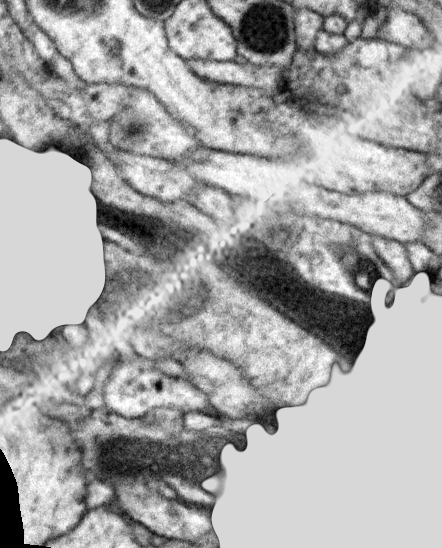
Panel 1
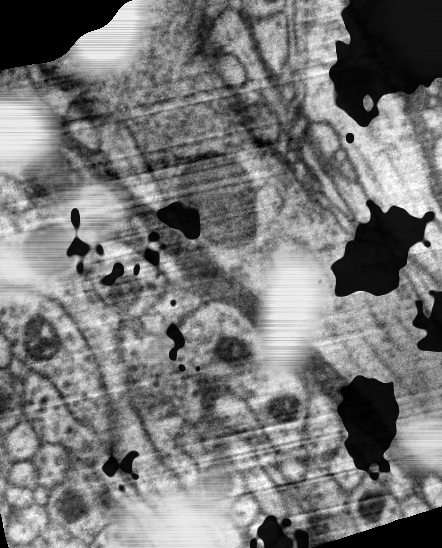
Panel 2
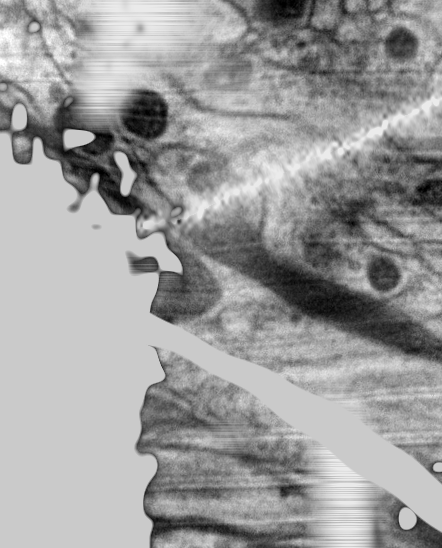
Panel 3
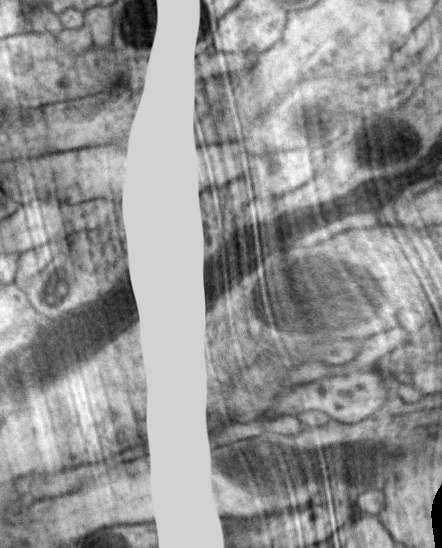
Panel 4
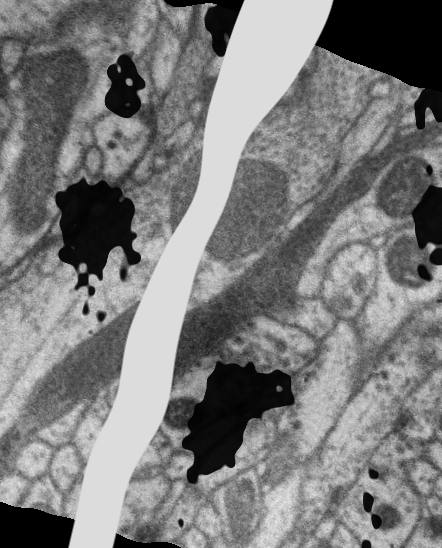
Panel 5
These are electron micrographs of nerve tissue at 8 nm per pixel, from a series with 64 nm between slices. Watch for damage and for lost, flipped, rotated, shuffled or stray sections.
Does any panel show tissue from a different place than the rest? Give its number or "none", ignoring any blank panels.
none

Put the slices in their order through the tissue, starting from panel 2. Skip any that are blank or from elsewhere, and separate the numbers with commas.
2, 3, 5, 4, 1

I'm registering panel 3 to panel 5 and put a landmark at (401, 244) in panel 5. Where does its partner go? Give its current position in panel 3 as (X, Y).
(131, 124)

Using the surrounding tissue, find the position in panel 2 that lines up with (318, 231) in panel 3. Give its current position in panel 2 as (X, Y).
(220, 358)

